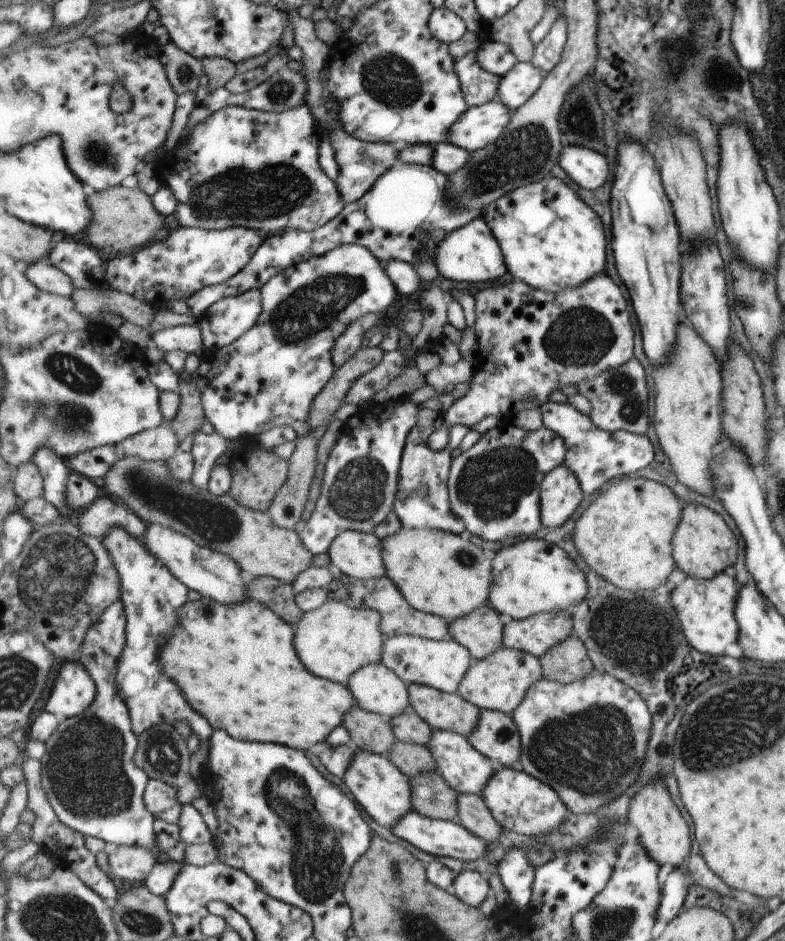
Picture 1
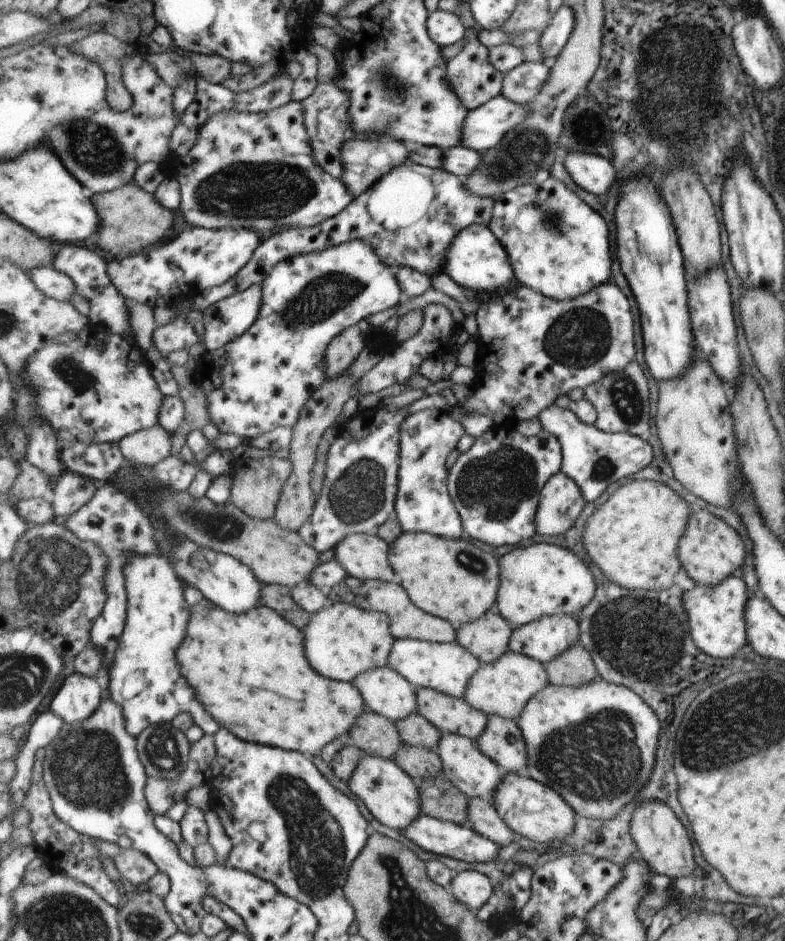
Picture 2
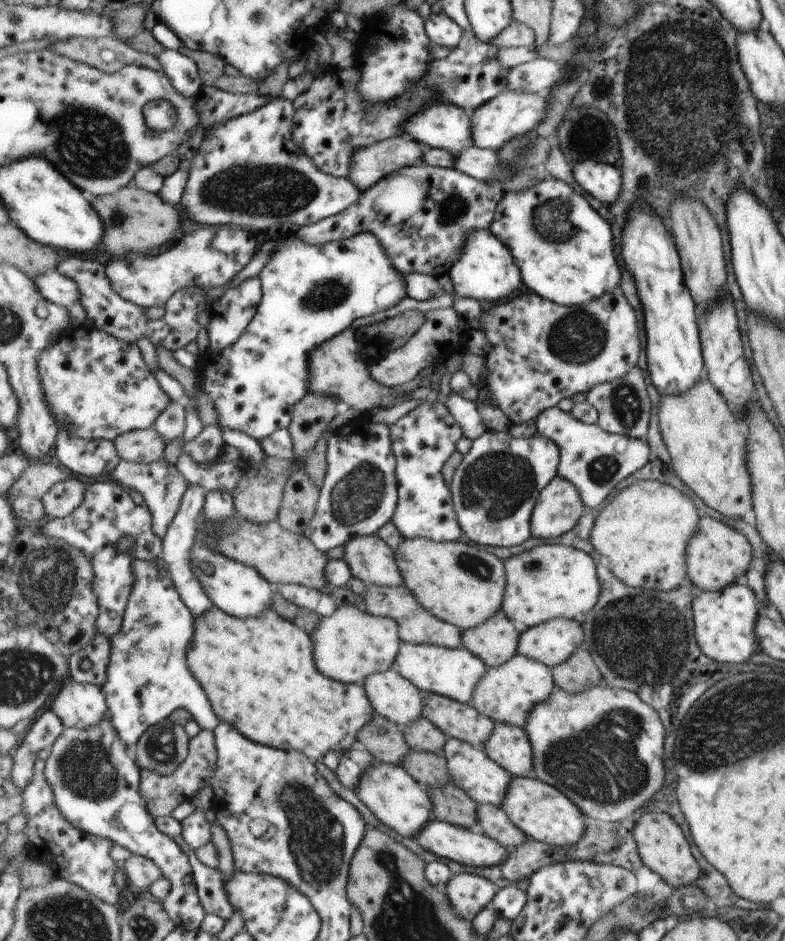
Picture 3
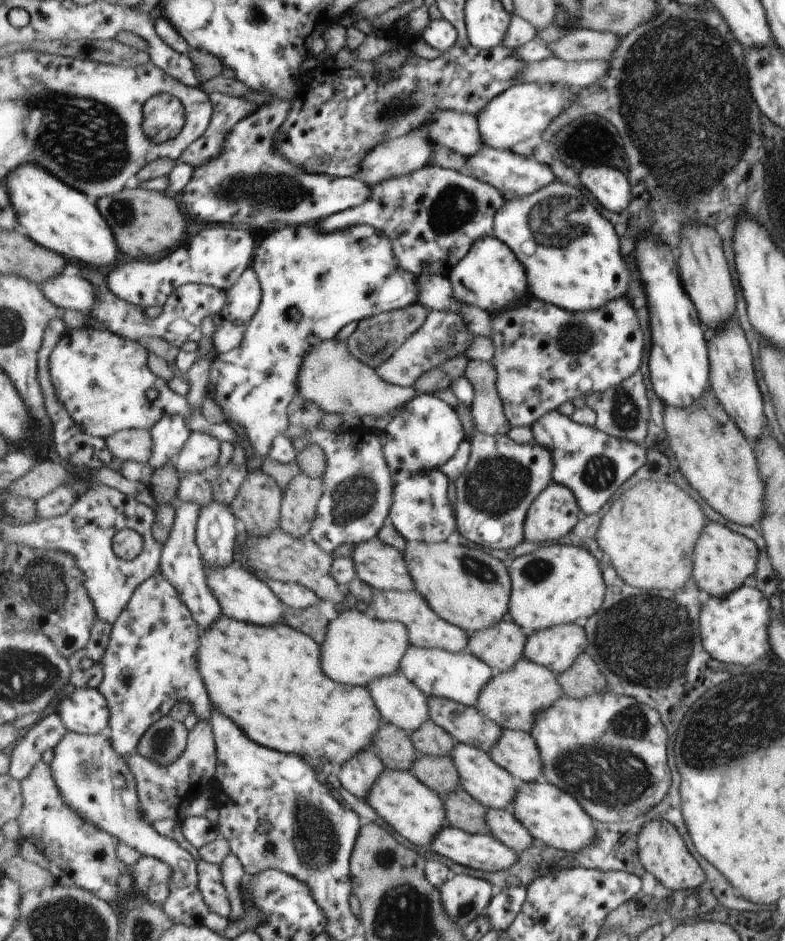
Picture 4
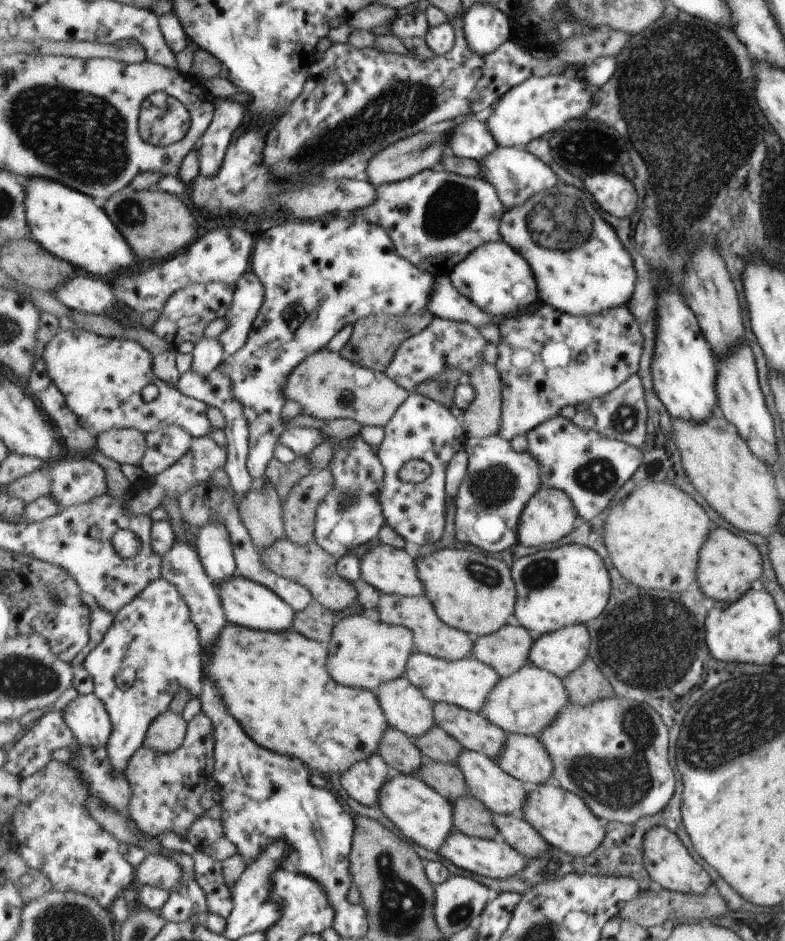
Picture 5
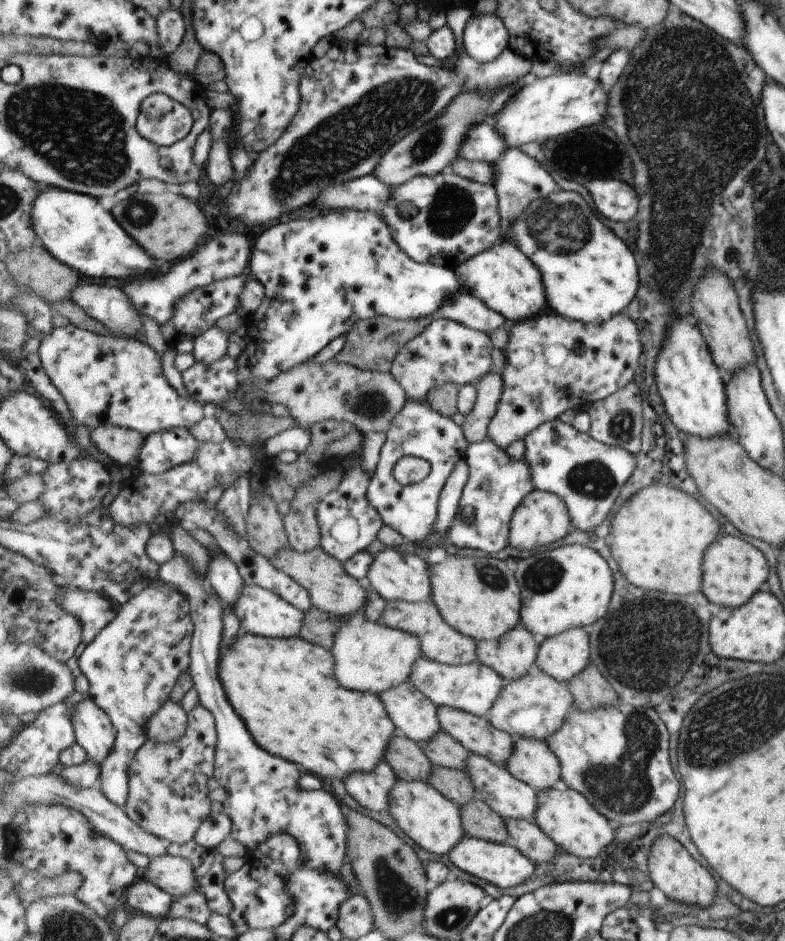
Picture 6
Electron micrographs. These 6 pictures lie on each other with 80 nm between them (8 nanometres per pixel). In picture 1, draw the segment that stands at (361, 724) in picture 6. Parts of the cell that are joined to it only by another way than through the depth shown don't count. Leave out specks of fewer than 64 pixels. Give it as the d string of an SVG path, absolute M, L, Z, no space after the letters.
M203 597L201 600L185 603L178 615L181 624L175 626L177 632L163 646L161 656L159 656L159 662L163 666L163 672L171 680L175 680L179 684L179 688L183 690L185 698L189 700L189 704L193 704L193 709L197 708L197 712L201 712L211 722L215 730L227 730L233 738L240 741L257 741L260 743L279 742L279 744L287 744L287 746L301 748L301 750L307 750L309 752L309 750L316 750L318 747L321 747L324 741L327 740L327 736L333 732L333 728L343 726L344 716L357 706L356 697L348 685L329 681L320 676L313 676L313 673L309 672L308 668L305 668L305 665L299 660L300 656L295 652L294 636L296 632L294 631L294 627L261 601L249 598L242 603L226 605L221 601Z

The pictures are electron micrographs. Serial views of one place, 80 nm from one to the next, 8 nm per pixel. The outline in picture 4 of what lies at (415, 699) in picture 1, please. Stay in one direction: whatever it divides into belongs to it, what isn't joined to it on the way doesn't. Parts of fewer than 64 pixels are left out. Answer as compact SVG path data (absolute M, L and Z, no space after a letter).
M429 697L429 705L432 721L453 736L458 743L489 753L504 735L502 727L479 713L476 707L433 697Z

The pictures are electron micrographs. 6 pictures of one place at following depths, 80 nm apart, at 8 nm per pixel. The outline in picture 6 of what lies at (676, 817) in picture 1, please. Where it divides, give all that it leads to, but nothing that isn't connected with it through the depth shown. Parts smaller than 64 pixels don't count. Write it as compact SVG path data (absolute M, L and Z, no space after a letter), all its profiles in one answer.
M657 835L650 844L647 854L648 877L653 885L677 904L697 904L697 906L709 906L715 892L715 882L711 874L695 862L691 855L672 836Z

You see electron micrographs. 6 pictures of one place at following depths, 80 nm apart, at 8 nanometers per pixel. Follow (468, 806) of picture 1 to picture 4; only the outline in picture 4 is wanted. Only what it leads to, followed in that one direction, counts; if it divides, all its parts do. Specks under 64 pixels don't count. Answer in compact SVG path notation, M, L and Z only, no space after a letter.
M489 809L487 824L489 824L490 834L496 840L501 840L501 842L521 855L529 850L531 846L536 846L539 843L528 826L515 816L513 809Z

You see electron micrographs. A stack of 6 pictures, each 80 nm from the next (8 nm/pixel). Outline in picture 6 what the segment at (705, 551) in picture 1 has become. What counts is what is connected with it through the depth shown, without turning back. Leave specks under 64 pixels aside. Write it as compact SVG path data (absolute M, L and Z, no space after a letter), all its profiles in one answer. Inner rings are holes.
M722 532L721 540L717 540L717 544L709 548L709 556L705 556L705 588L701 588L701 592L708 597L710 603L717 606L740 607L751 599L757 586L765 582L768 572L765 558L757 547L753 547L739 536ZM713 574L739 574L739 576L713 576Z

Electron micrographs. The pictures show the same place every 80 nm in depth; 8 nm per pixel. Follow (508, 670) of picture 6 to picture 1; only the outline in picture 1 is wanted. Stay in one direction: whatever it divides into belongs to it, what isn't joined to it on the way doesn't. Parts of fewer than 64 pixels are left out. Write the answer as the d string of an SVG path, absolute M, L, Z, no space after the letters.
M485 603L470 615L449 623L449 632L472 652L474 660L482 659L503 647L505 622L491 604Z

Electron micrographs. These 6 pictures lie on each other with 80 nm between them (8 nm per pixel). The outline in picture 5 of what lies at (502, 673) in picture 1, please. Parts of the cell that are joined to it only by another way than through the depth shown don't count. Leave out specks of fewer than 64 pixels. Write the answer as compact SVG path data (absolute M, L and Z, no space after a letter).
M529 662L513 675L499 679L496 687L489 693L481 714L509 734L533 735L540 739L544 728L554 721L569 702L568 689L562 678Z

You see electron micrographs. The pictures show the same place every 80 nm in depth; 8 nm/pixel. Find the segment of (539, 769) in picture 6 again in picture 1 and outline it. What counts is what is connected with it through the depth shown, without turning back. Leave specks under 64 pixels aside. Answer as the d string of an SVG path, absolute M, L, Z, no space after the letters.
M483 710L482 717L478 727L468 736L470 743L479 751L489 758L495 758L505 767L510 767L520 760L522 751L522 742L520 729L516 725L511 715L500 710Z

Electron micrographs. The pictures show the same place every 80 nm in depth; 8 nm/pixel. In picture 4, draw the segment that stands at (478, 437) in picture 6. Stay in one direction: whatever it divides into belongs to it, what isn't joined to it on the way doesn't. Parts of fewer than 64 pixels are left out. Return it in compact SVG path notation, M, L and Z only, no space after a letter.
M473 359L468 361L465 369L465 375L473 383L476 392L474 401L471 404L471 408L473 422L475 422L477 433L493 436L508 434L512 427L509 424L509 420L507 420L504 402L500 397L499 391L497 390L497 369L490 363L490 361Z

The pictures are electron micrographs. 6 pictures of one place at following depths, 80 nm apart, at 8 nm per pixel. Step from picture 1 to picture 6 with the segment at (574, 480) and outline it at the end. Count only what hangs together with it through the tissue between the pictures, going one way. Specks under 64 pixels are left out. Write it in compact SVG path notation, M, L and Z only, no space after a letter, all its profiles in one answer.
M535 489L513 515L510 545L519 550L537 552L541 546L549 546L555 544L557 540L563 540L567 533L571 532L571 528L573 528L572 516L565 500L558 494Z

